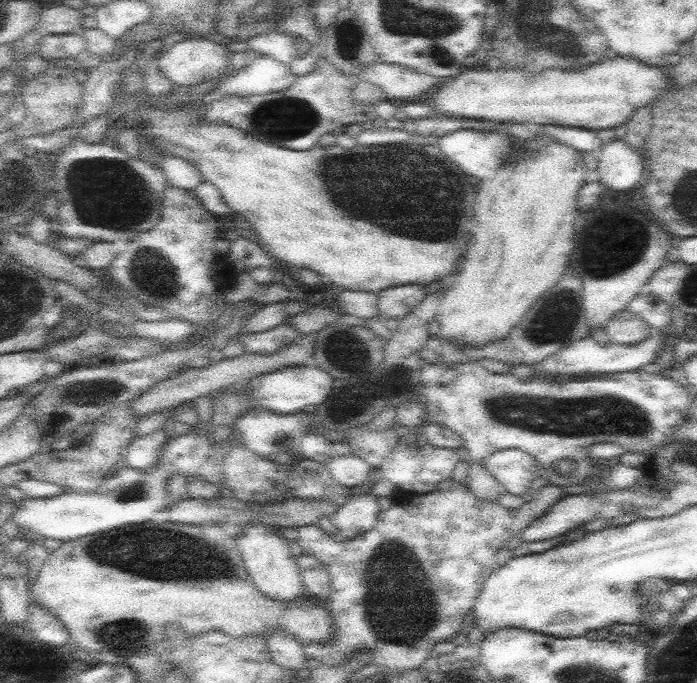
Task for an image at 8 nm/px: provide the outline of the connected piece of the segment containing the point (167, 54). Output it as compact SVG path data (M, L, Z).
M183 40L157 54L159 70L173 86L195 86L217 78L229 64L229 52L223 44L211 40Z

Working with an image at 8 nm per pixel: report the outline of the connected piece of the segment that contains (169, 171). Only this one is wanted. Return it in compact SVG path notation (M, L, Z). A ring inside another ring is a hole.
M163 158L161 170L167 182L179 190L197 190L197 186L205 182L199 168L189 158Z

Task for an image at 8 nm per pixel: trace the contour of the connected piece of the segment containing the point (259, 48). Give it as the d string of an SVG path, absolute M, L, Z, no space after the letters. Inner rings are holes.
M269 32L269 34L259 34L255 38L249 38L247 50L253 50L259 56L271 56L283 64L289 64L295 58L303 56L309 50L309 44L297 40L291 34Z

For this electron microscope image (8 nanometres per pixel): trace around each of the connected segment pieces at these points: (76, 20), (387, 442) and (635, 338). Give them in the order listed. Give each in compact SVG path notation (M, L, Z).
M49 4L41 10L39 24L33 32L43 34L71 34L79 30L83 16L75 8L67 8L63 4Z
M393 424L385 432L373 432L367 426L359 426L355 430L345 428L349 432L345 442L351 446L351 452L355 456L359 456L367 464L371 464L371 468L379 468L383 464L383 460L397 446L397 434L395 434L397 428L399 428L399 424Z
M629 310L615 314L605 324L605 334L609 336L611 344L619 344L619 346L635 346L651 338L651 330L645 324L645 320Z

